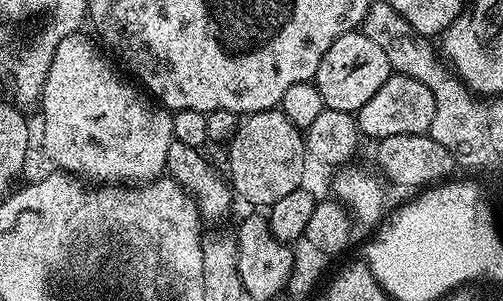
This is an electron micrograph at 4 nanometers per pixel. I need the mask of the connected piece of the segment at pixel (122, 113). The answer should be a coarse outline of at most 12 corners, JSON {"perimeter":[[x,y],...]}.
{"perimeter":[[58,45],[44,93],[60,170],[100,185],[161,178],[171,114],[101,48]]}

